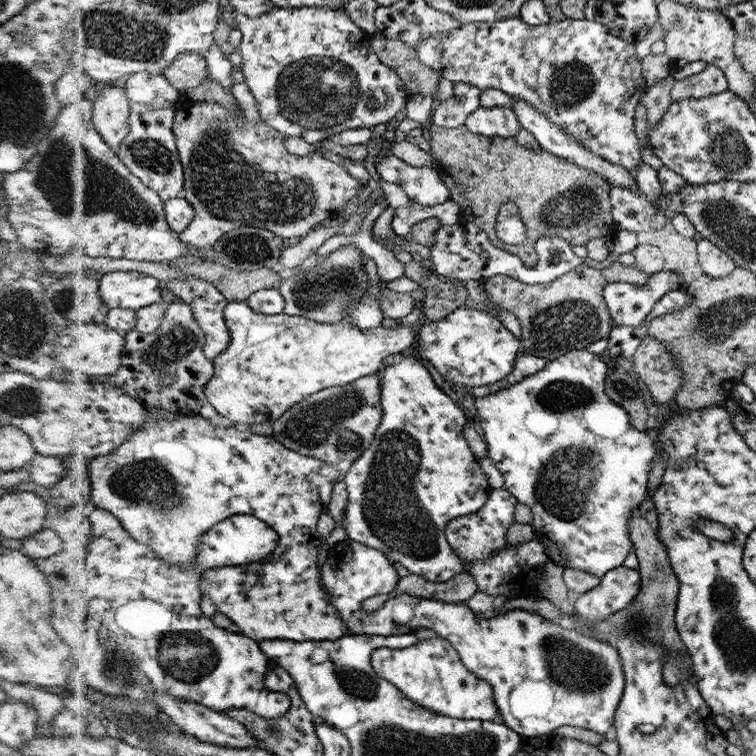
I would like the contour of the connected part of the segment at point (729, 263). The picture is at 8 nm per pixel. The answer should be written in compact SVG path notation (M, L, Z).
M698 238L697 255L703 274L714 278L724 278L738 268L730 256L714 246L707 238Z

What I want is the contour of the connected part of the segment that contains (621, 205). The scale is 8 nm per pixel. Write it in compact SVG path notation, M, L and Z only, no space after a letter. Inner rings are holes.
M611 187L609 202L614 227L628 231L660 231L668 217L660 214L644 195L634 195L630 189Z

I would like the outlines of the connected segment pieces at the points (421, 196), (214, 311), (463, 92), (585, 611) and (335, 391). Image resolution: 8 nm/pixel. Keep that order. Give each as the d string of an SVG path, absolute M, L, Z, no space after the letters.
M392 155L380 158L376 171L383 181L400 186L411 202L434 206L449 200L448 186L442 183L432 165L416 168Z
M172 279L164 282L170 293L173 293L180 300L190 303L190 306L195 310L195 319L200 323L200 326L206 333L205 353L210 360L216 360L229 350L232 342L232 333L229 327L228 317L225 310L229 306L228 298L212 284L204 279Z
M465 82L454 83L454 97L440 101L433 109L430 122L444 128L458 128L465 124L465 120L481 106L480 88Z
M615 568L601 576L601 581L575 602L572 608L590 625L605 621L611 614L627 609L641 592L641 573L639 569Z
M381 374L362 377L353 383L317 392L274 423L273 437L304 456L315 456L328 464L358 459L376 438L384 418L381 407Z

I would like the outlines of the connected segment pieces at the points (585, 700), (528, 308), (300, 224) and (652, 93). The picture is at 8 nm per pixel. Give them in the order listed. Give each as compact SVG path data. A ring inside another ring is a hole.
M346 539L330 547L327 561L321 567L322 582L349 628L348 635L406 635L419 628L432 628L455 647L469 672L493 685L500 721L514 732L534 738L546 737L561 726L587 728L598 734L613 730L626 683L620 655L614 645L584 636L576 629L560 627L521 608L488 618L474 613L465 603L446 603L397 592L400 581L398 576L392 576L396 570L392 570L388 558L378 549L356 540ZM376 595L388 595L389 598L384 606L368 612L362 602ZM526 678L546 682L548 688L552 688L546 716L526 714L526 718L516 718L510 712L510 692Z
M588 265L575 266L570 272L546 284L524 284L515 278L497 274L486 279L483 286L490 302L511 312L519 320L522 331L522 353L524 354L544 358L548 361L554 360L568 351L581 351L592 342L607 338L608 332L612 328L613 318L610 318L609 307L604 296L608 280L601 270Z
M200 101L177 112L176 133L181 160L185 166L184 197L197 210L196 219L181 239L195 248L210 248L232 230L258 226L276 232L284 238L301 238L321 224L340 214L348 202L358 194L360 184L342 166L322 158L321 154L296 156L287 145L287 136L277 128L247 120L244 108L228 108L218 102Z
M669 75L660 79L656 84L649 85L640 100L641 104L646 107L649 128L653 129L661 119L661 116L670 106L670 90L677 82L677 77Z

